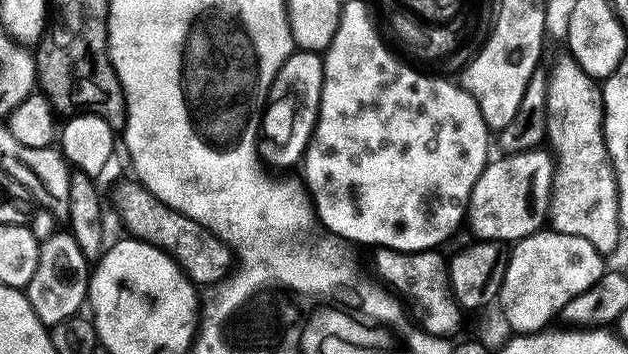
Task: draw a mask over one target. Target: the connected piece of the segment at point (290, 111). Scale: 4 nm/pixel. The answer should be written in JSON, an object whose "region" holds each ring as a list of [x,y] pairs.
{"region":[[[295,50],[285,59],[273,80],[272,99],[266,104],[265,115],[261,118],[260,135],[264,139],[266,136],[269,140],[278,140],[282,144],[281,156],[289,164],[296,160],[298,163],[299,154],[305,152],[313,138],[323,94],[324,65],[322,53]]]}

